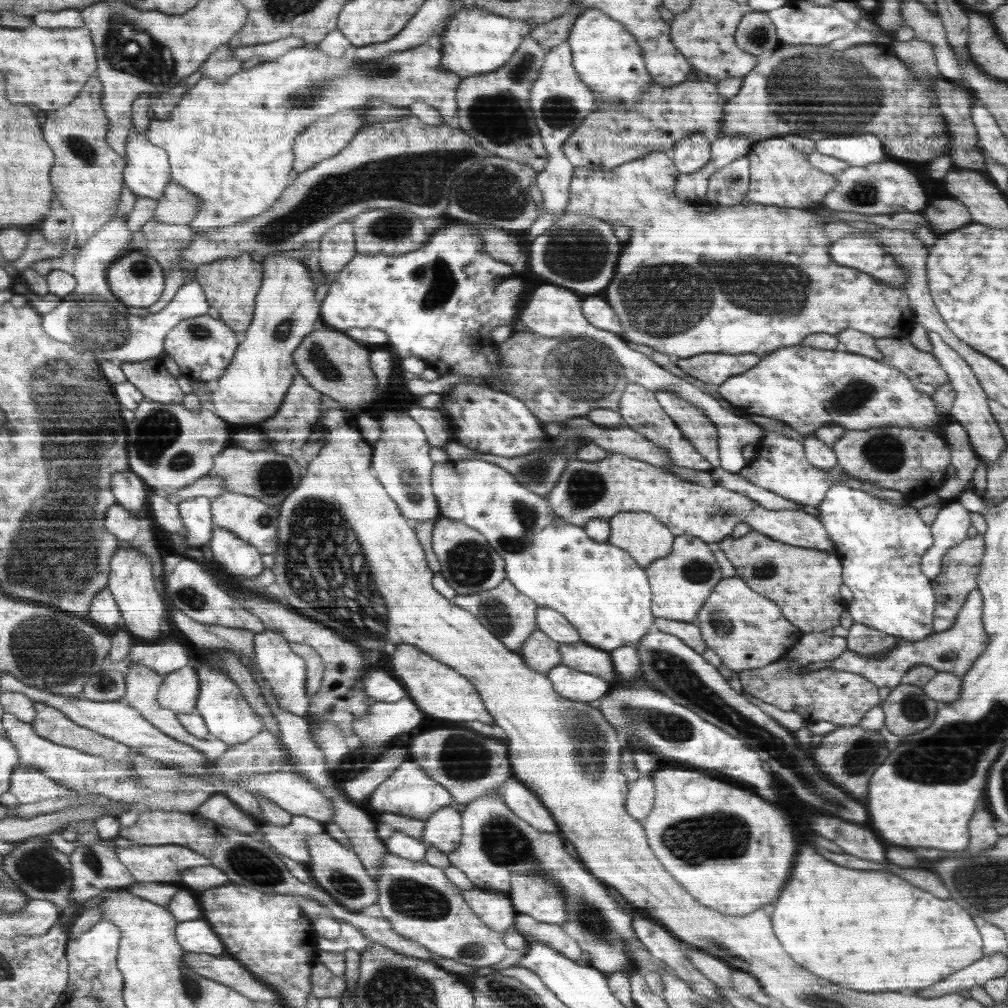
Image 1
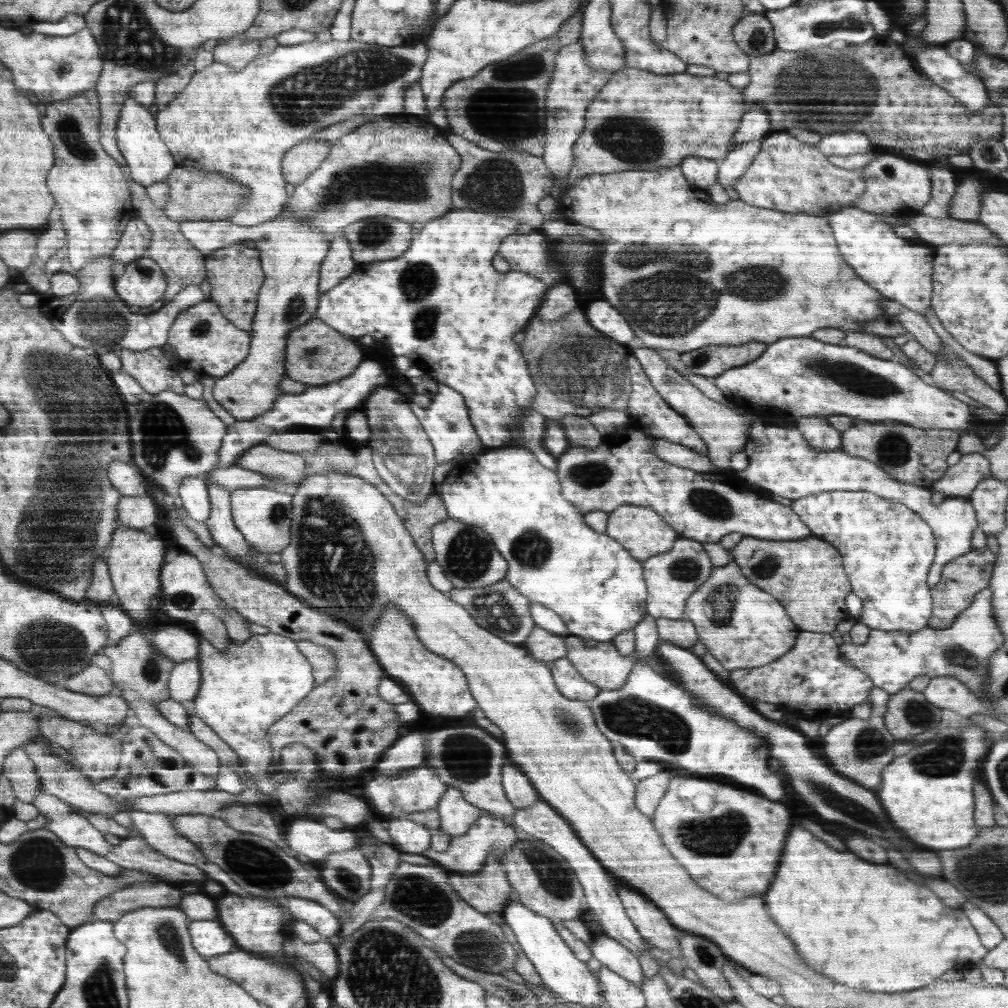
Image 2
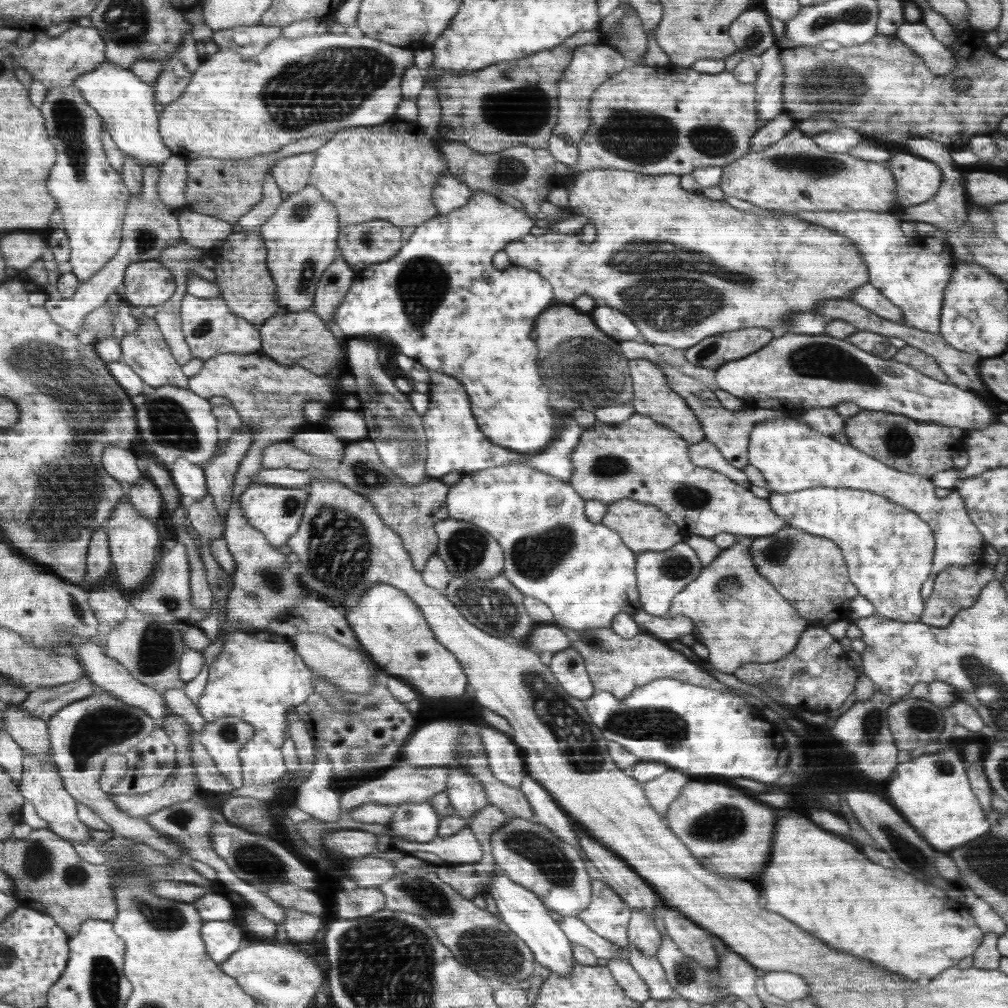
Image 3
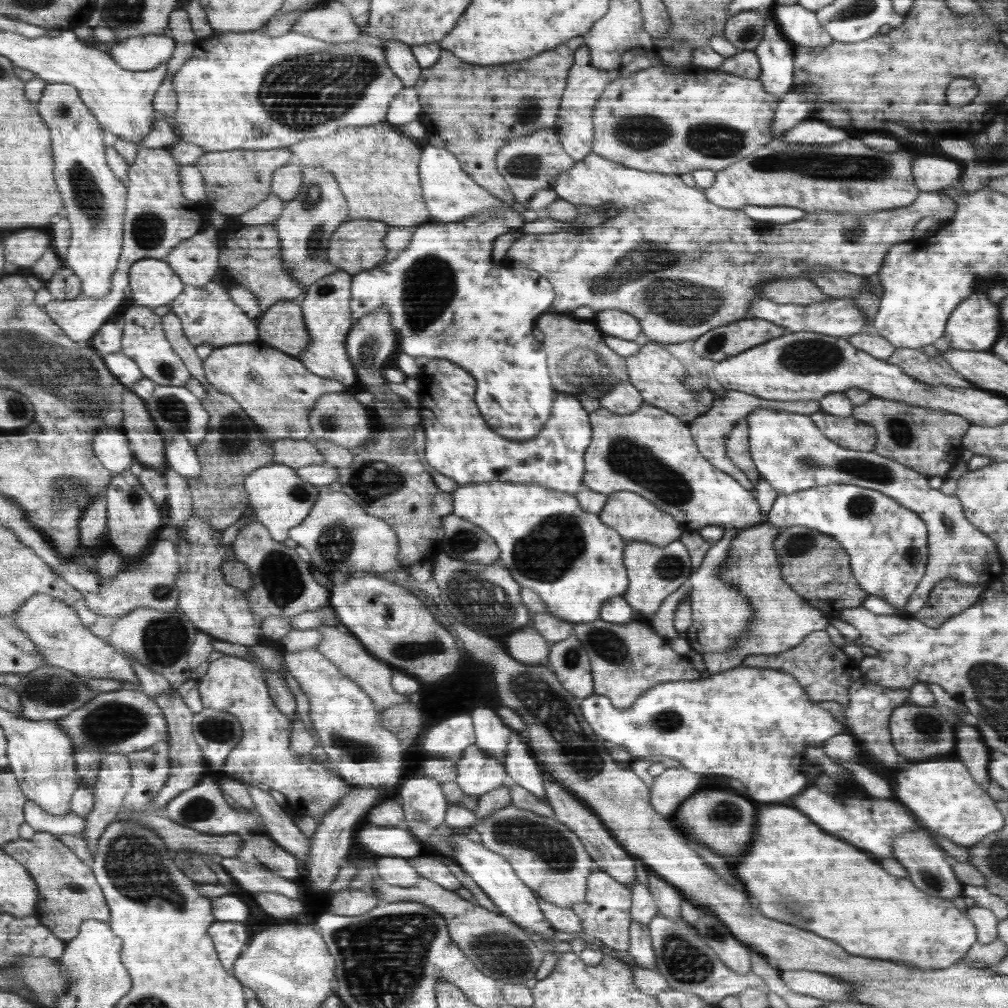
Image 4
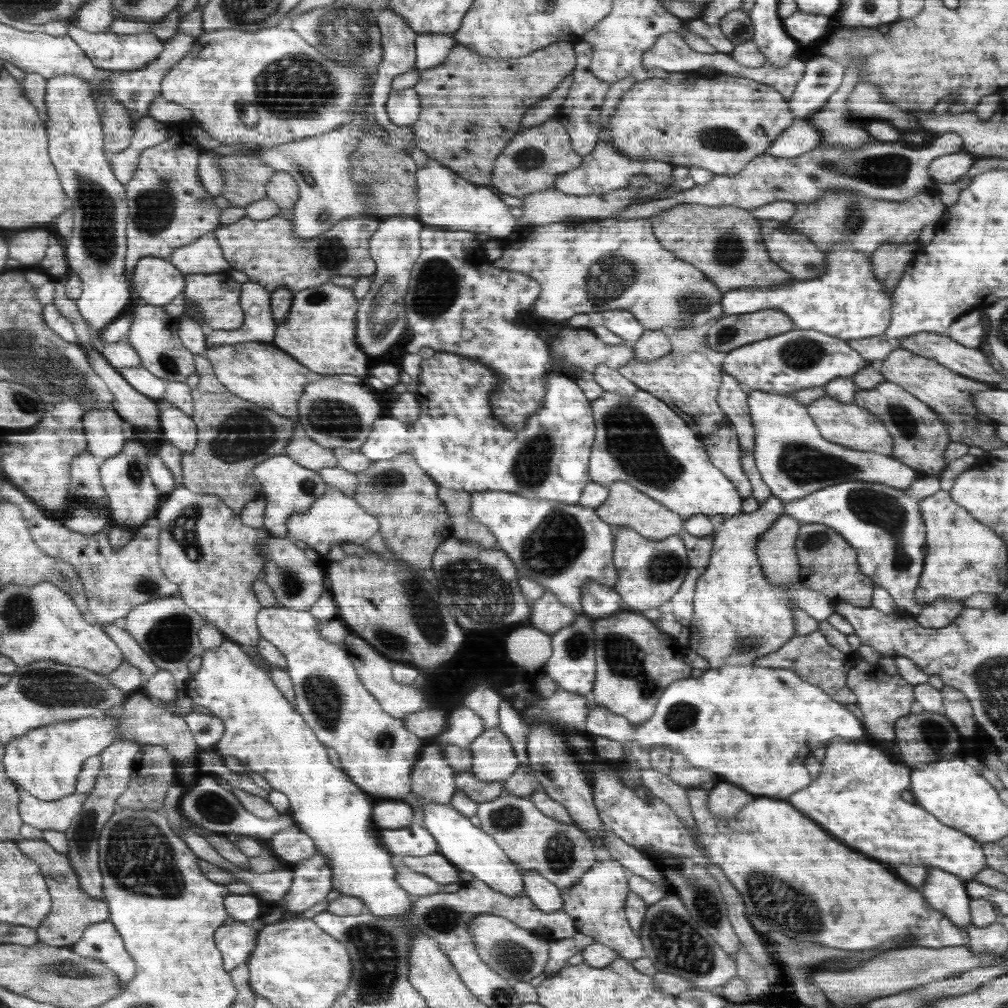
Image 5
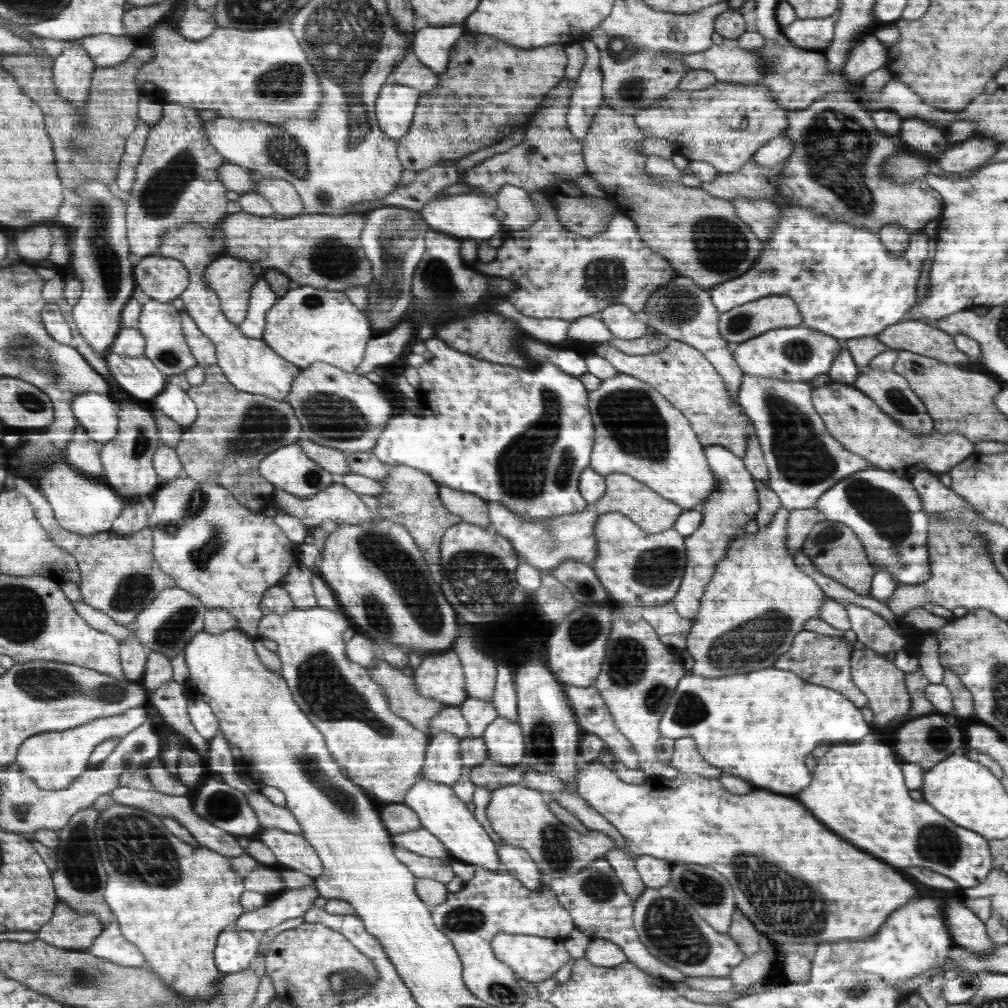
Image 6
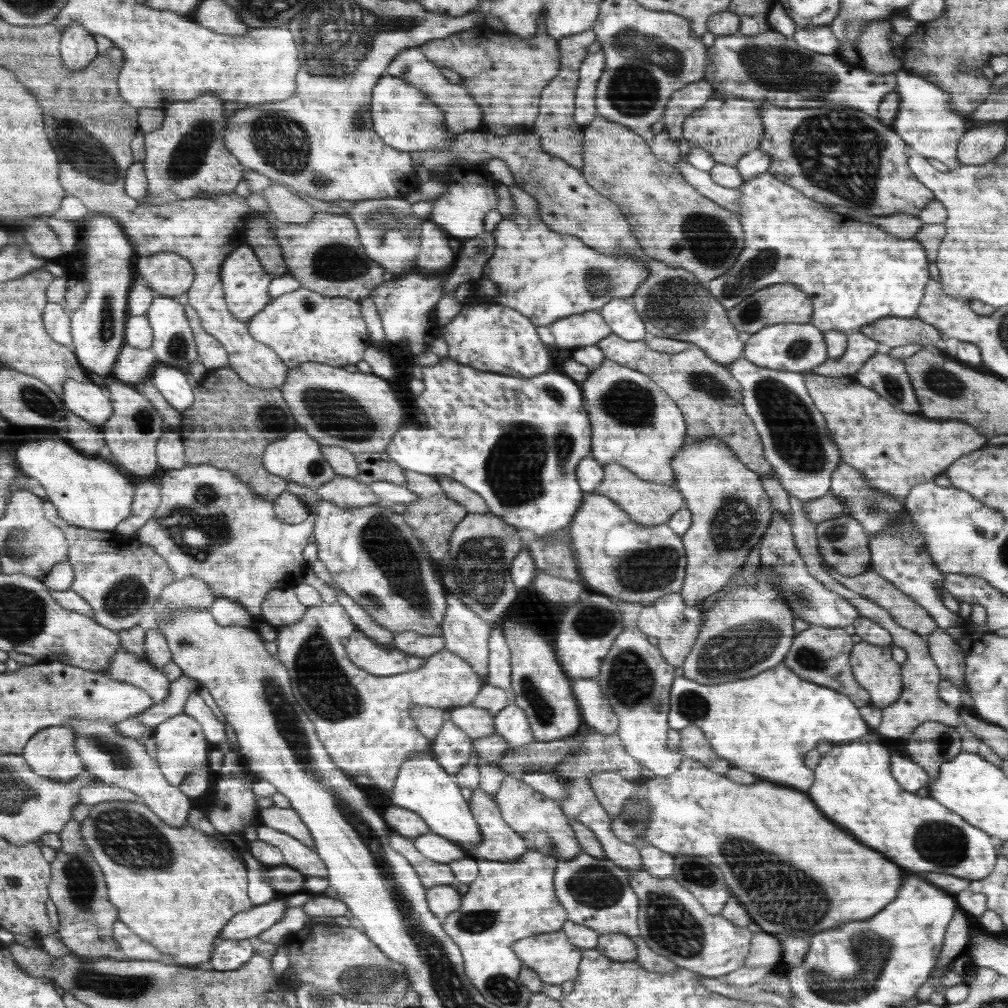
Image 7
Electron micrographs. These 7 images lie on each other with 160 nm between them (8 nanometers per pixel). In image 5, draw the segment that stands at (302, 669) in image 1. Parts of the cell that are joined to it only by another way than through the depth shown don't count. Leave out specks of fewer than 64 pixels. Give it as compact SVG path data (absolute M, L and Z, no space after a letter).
M225 638L222 645L214 650L203 651L201 656L200 670L190 675L182 689L194 705L222 719L226 730L215 747L216 752L222 758L236 758L245 768L248 767L268 781L274 790L286 794L290 816L299 830L310 835L315 847L329 860L327 864L331 866L332 874L336 874L336 882L332 882L332 888L338 890L341 896L359 898L374 916L397 918L407 914L413 906L413 897L397 881L396 870L390 862L390 851L378 848L380 842L372 826L372 804L366 794L350 780L350 776L346 776L346 772L332 766L326 748L316 740L303 716L290 706L268 672L252 660L244 645Z

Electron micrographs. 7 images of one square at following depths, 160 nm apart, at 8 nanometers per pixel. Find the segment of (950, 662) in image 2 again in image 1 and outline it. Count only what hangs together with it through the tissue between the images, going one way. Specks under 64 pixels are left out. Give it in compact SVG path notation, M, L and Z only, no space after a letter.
M978 589L972 590L963 604L958 620L950 629L931 634L923 640L909 641L900 638L893 649L890 649L885 655L877 657L867 657L847 648L838 658L830 661L828 668L852 671L876 683L879 688L888 686L891 689L902 683L902 678L913 666L920 664L927 664L940 672L951 672L962 679L976 659L986 650L989 643L988 635L984 630L982 613L983 596Z

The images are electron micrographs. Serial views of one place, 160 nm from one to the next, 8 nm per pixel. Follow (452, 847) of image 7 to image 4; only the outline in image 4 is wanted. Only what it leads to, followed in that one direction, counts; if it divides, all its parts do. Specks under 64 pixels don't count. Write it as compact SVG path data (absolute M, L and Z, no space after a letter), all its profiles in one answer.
M362 825L357 828L354 838L356 844L370 850L370 852L374 852L379 857L394 856L410 860L426 853L422 845L423 842L414 838L414 836L406 830L406 826L403 825L398 827L368 826L368 828L364 828L364 825Z

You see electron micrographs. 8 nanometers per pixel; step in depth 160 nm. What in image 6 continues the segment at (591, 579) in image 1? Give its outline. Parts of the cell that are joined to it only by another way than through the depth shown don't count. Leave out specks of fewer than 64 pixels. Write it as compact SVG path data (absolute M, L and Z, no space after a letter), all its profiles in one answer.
M487 503L487 506L492 531L512 542L516 553L528 564L534 565L542 575L551 575L551 570L564 561L577 560L587 565L591 565L595 561L597 553L595 524L599 513L591 506L582 512L551 516L544 520L541 518L525 520L525 518L521 518L521 514L512 512L500 503Z

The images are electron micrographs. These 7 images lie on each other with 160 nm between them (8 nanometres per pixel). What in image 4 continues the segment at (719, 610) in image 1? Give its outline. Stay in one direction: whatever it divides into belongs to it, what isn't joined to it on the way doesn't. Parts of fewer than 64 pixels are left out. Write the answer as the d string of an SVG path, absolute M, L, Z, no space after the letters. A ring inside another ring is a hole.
M766 522L740 530L732 541L727 560L719 570L719 577L723 583L734 585L749 600L753 606L753 620L749 622L749 630L739 636L735 646L728 652L701 654L706 667L705 675L718 674L742 665L743 660L750 655L783 653L799 645L808 634L825 630L830 624L821 610L806 602L784 580L779 556L773 545L780 533L780 527L773 527ZM684 584L682 588L676 590L663 601L658 612L648 617L649 624L655 626L655 630L666 638L672 639L677 637L675 629L675 612L682 604L683 600L691 593L691 585Z

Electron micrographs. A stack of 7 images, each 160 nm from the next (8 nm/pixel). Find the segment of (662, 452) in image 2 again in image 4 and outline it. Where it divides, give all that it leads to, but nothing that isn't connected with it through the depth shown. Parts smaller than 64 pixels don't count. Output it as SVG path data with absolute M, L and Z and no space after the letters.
M727 389L725 396L721 396L719 400L715 400L714 404L711 406L711 409L702 416L695 418L691 422L690 428L691 433L694 435L695 442L699 447L699 450L703 457L707 459L708 462L711 462L714 466L719 467L720 470L726 472L726 474L731 475L732 478L735 478L739 483L741 483L748 490L755 488L755 484L747 477L747 474L744 474L743 470L740 470L739 467L735 465L732 458L727 454L727 440L729 440L729 434L733 432L733 428L741 418L746 418L753 410L763 408L768 410L777 410L777 411L788 411L798 414L805 414L810 416L812 413L818 412L821 410L819 401L779 401L779 400L768 400L765 398L755 397L751 394L734 391Z

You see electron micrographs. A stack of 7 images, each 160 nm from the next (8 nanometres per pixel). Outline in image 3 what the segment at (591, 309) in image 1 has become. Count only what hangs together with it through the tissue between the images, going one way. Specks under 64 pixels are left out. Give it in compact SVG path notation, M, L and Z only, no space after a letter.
M600 303L589 315L602 332L618 341L635 340L640 336L634 320L604 303Z

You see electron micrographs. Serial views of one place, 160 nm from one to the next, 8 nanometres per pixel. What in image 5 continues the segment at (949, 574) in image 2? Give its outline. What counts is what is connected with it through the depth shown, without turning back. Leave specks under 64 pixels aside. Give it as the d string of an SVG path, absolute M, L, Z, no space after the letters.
M939 598L936 602L929 603L914 618L920 626L939 629L950 625L959 617L959 614L965 610L963 602L964 600Z

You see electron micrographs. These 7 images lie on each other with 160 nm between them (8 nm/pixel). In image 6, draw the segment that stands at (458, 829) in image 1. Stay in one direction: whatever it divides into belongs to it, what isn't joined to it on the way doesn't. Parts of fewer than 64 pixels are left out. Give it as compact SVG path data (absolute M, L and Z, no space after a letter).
M496 718L481 736L489 752L488 760L512 768L523 762L524 736L518 722Z

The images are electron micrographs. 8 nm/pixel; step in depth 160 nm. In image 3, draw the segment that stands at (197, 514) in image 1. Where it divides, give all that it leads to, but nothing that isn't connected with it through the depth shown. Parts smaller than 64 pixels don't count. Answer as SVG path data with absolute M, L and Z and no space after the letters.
M177 458L170 468L170 473L183 501L188 504L196 504L198 500L202 500L207 495L204 466L188 462L185 458Z

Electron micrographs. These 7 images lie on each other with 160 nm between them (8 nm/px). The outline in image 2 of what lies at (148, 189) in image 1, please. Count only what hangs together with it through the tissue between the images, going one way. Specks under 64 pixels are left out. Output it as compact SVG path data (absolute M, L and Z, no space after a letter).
M132 92L127 94L127 100L123 102L123 110L115 129L118 131L119 149L126 156L125 173L130 174L133 181L147 187L170 176L171 170L176 167L175 159L157 129L155 116L135 99Z

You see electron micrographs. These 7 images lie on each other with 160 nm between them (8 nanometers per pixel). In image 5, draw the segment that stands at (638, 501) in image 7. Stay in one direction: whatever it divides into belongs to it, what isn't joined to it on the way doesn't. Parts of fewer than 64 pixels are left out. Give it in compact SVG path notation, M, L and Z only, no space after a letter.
M613 482L608 487L607 500L598 508L595 513L604 522L611 523L612 527L632 527L641 535L649 539L662 540L672 535L683 534L682 528L686 521L681 516L655 499L648 498L643 491L636 490L636 487L625 482Z

